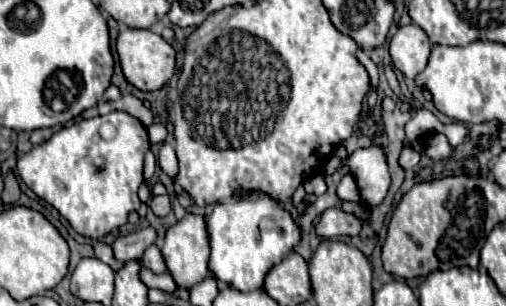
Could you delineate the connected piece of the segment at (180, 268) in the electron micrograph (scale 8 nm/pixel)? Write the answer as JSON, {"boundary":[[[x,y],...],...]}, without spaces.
{"boundary":[[[186,214],[184,220],[174,224],[164,238],[162,246],[162,256],[166,260],[166,268],[178,288],[190,290],[192,286],[200,284],[208,276],[208,256],[210,256],[210,246],[208,246],[208,234],[206,234],[206,222],[202,216]]]}

